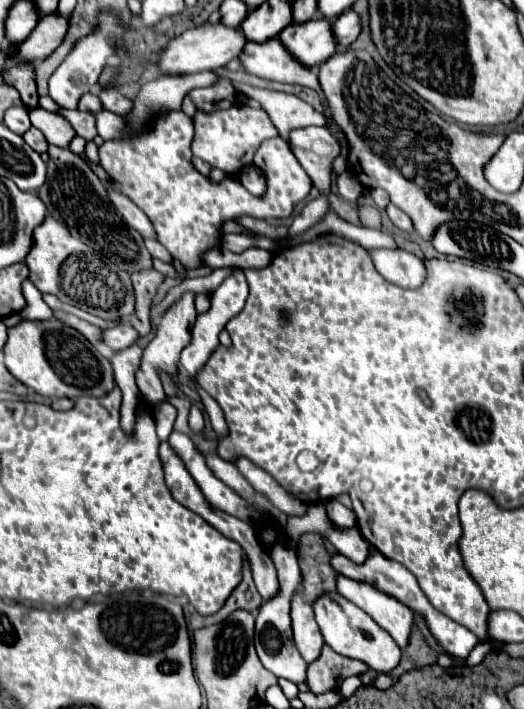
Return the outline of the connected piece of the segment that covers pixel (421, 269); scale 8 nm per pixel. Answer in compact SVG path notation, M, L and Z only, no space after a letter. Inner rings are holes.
M372 249L370 255L376 263L378 273L394 285L400 285L404 289L416 289L426 281L426 263L414 253L402 249Z

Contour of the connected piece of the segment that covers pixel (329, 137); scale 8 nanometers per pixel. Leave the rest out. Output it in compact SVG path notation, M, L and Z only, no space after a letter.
M304 127L290 133L290 147L322 195L330 195L332 163L340 153L336 137L326 127Z

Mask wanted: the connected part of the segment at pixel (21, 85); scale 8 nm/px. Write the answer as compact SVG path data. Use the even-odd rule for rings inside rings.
M20 63L14 67L8 67L4 73L4 81L12 83L24 105L28 109L36 109L38 107L38 93L36 93L36 83L34 83L34 67L30 63Z

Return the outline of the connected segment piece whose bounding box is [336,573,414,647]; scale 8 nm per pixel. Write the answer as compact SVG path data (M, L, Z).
M336 573L336 589L348 601L364 609L382 629L386 629L392 635L392 639L400 647L406 647L410 637L410 627L414 623L412 609L408 609L396 597L376 589L374 585L344 577L340 573Z

